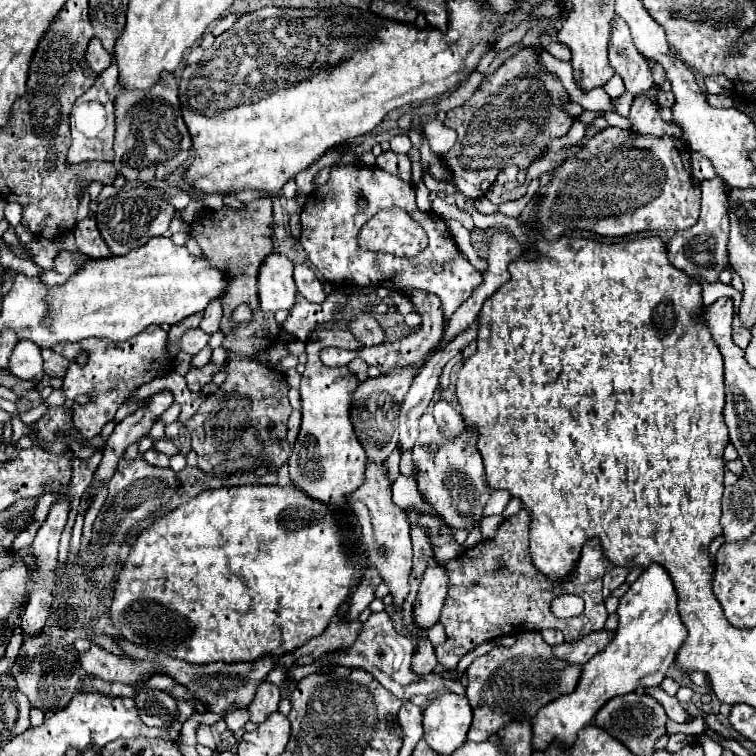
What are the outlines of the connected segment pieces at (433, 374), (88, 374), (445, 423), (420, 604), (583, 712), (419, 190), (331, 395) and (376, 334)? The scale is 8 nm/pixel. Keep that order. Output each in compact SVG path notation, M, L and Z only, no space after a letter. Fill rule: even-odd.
M472 324L468 330L464 330L460 336L456 336L452 342L448 342L444 348L440 348L428 364L424 364L418 372L418 376L414 378L414 384L410 386L402 406L400 406L400 442L402 442L402 452L410 450L418 438L418 420L420 416L426 412L426 406L432 402L434 392L438 388L438 378L442 368L446 366L446 362L458 354L460 350L464 350L470 342L476 340L478 334L478 326Z
M150 326L138 336L126 340L126 342L112 342L112 340L82 340L82 342L62 342L54 350L60 352L70 360L68 372L64 376L64 394L66 398L76 398L78 394L92 394L94 402L88 406L74 406L74 424L76 428L92 440L108 420L114 418L120 404L126 402L126 396L130 390L138 388L144 382L150 382L154 376L162 376L170 370L174 370L174 362L166 352L166 332L160 326ZM78 354L86 354L88 362L78 364L74 362Z
M438 400L436 404L434 404L434 418L436 418L436 422L448 432L448 434L458 434L460 430L462 430L462 416L458 414L458 412L454 412L454 408L450 406L450 402L446 402L446 400Z
M430 560L420 582L418 598L414 602L414 620L420 628L432 628L438 622L448 584L450 580L446 580L444 566L438 564L438 560Z
M650 564L642 576L630 586L630 590L620 598L618 606L620 624L614 640L606 646L602 654L596 654L584 668L578 688L554 700L532 720L532 744L534 750L544 750L550 740L562 744L574 744L578 730L592 724L596 712L616 696L634 692L636 688L660 686L666 676L668 666L674 662L678 648L686 640L688 632L676 610L676 590L670 574L660 564Z
M418 182L414 188L416 188L416 204L418 204L422 210L428 212L430 206L432 206L432 202L430 202L430 192L428 192L426 184L424 184L424 182L422 182L422 184Z
M332 330L328 334L330 342L306 342L306 370L300 382L300 400L302 400L302 428L298 440L292 448L288 466L290 480L294 486L304 490L308 496L316 500L328 502L334 508L346 508L346 494L354 492L362 484L366 452L358 438L354 436L354 428L350 422L350 400L354 388L358 388L358 378L350 374L348 366L330 368L324 366L318 358L324 348L342 348L360 352L364 346L352 338L348 332Z
M358 312L354 316L354 320L348 322L348 330L354 336L358 336L358 340L366 346L380 344L380 342L384 342L384 336L386 336L384 328L372 316L368 316L366 312Z

